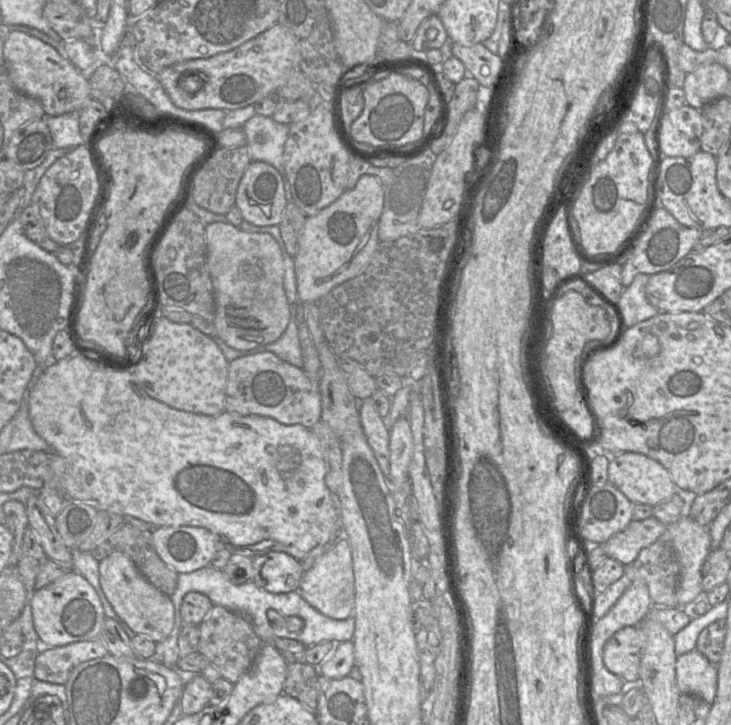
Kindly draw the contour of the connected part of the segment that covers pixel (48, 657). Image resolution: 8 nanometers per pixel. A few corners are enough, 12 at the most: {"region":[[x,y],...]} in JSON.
{"region":[[100,640],[40,652],[34,678],[65,684],[74,667],[109,654]]}

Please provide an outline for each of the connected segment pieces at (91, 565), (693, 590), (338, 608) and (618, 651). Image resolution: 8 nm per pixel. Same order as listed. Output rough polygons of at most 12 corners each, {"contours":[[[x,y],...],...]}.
{"contours":[[[80,548],[70,549],[73,571],[95,589],[106,617],[120,621],[102,591],[99,561]],[[683,516],[659,540],[680,565],[678,607],[705,594],[703,565],[712,550],[709,526]],[[338,540],[298,592],[337,620],[353,617],[352,550]],[[626,626],[606,642],[605,667],[623,681],[639,679],[646,636]]]}

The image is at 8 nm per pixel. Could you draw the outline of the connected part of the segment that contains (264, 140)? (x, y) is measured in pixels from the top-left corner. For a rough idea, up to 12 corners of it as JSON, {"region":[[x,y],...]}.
{"region":[[255,114],[242,129],[250,160],[285,176],[289,126]]}

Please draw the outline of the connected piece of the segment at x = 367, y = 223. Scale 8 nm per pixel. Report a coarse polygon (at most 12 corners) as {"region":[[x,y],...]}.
{"region":[[365,174],[306,218],[294,256],[300,302],[365,270],[384,185]]}

